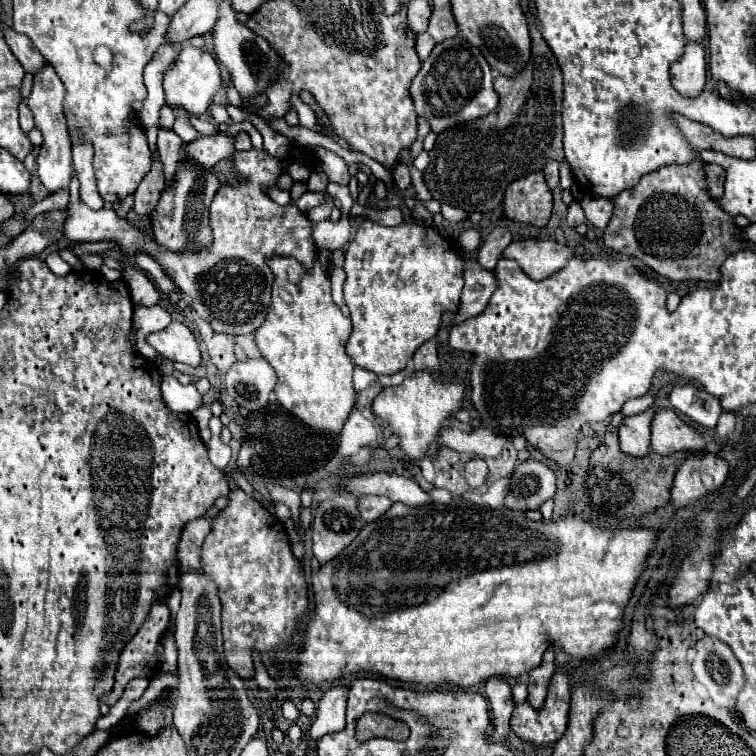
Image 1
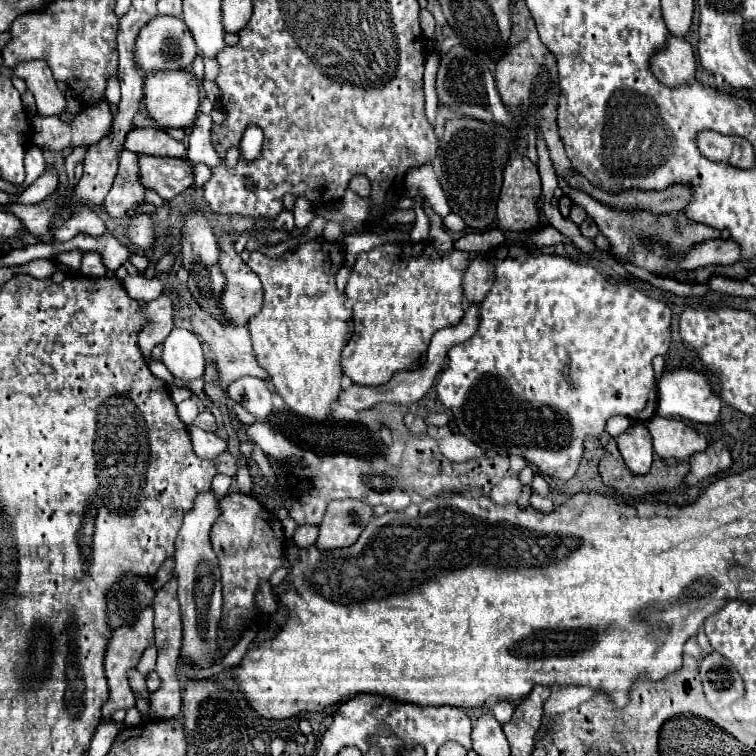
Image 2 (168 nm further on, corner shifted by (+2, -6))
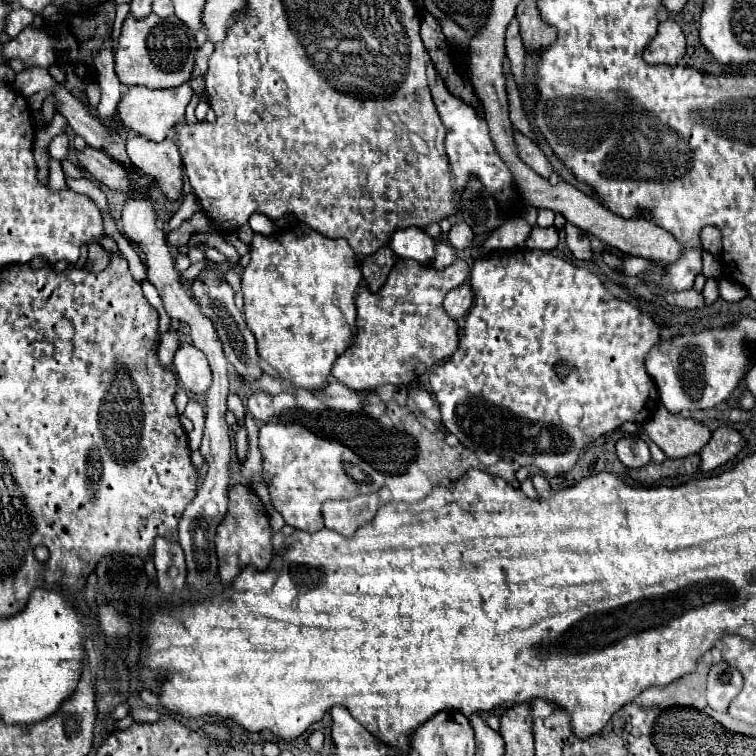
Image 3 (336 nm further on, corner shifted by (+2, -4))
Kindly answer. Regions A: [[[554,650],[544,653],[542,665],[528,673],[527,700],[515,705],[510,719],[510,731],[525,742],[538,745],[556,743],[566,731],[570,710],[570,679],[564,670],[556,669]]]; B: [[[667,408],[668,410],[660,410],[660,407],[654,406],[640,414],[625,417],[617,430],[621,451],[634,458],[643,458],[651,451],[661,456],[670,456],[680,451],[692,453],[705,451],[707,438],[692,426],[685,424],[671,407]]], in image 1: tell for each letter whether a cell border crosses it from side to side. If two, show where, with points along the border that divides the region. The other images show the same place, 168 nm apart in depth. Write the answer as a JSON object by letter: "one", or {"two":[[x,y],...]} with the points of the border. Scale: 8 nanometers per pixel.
{"A":{"two":[[557,670],[550,678],[544,703],[539,709],[535,709],[525,701]]},"B":{"two":[[656,408],[650,423],[649,448],[651,450]]}}

